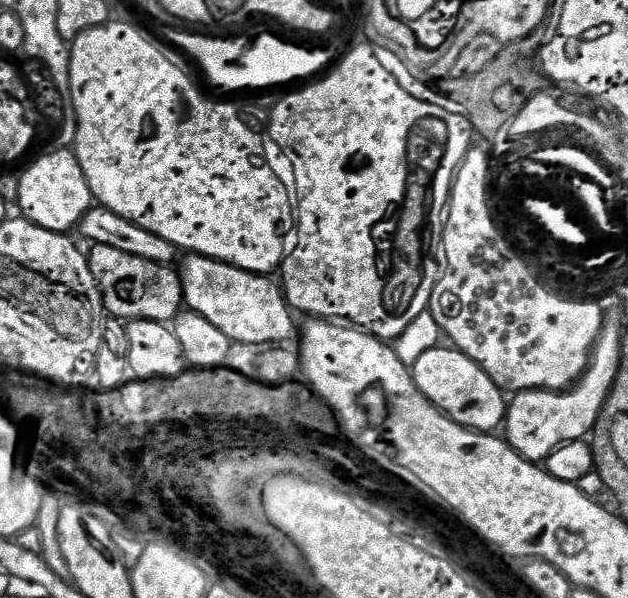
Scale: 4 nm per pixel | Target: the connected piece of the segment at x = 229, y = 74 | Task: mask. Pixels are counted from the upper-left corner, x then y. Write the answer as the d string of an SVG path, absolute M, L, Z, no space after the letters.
M269 23L259 24L262 25L258 28L258 40L252 41L247 48L230 40L213 40L210 36L193 36L190 32L178 32L174 40L206 71L207 78L216 87L227 88L230 92L246 92L249 88L266 90L300 80L305 75L312 78L325 71L331 63L328 51L305 49L284 42L270 34Z

